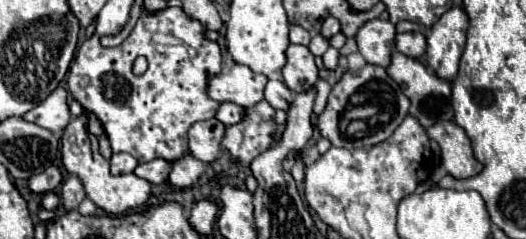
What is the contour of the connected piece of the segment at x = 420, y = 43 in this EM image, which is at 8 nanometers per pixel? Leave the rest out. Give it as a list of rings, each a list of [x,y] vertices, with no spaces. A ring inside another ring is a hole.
[[[407,32],[407,34],[397,34],[395,42],[397,50],[409,58],[421,58],[427,48],[427,40],[419,32]]]

